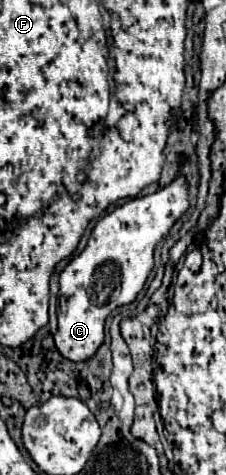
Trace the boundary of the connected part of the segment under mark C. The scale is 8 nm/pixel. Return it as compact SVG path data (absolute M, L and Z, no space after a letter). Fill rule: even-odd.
M179 169L179 173L177 173L177 177L167 185L167 187L163 187L163 189L159 189L159 191L155 191L155 193L151 193L151 195L145 195L145 197L141 197L141 199L131 199L131 201L127 201L125 205L121 205L121 207L115 207L111 213L107 213L105 217L101 217L99 221L97 221L97 225L95 225L95 229L93 229L93 233L91 233L91 237L89 237L89 241L87 241L87 247L77 255L77 257L73 257L67 265L65 265L65 269L61 271L61 295L65 295L67 297L67 307L65 307L65 311L61 311L59 313L59 331L55 333L55 345L57 345L57 349L59 349L59 353L63 355L63 357L67 357L67 359L71 359L71 361L87 361L89 357L93 357L93 353L101 347L101 343L103 343L103 325L105 325L105 319L107 319L107 315L115 309L115 307L119 307L119 305L125 305L125 303L131 303L137 295L139 295L139 291L143 289L143 285L145 285L145 281L147 281L147 275L151 273L151 269L153 269L153 251L155 251L155 247L157 247L157 243L169 233L169 229L173 227L173 223L185 213L189 209L189 191L187 191L187 179L185 179L185 175L181 173L181 169Z

